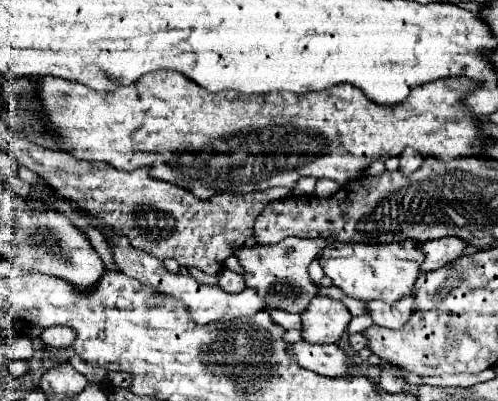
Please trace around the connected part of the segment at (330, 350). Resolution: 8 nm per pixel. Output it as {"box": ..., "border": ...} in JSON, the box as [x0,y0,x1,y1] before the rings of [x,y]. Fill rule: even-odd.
{"box":[287,340,351,376],"border":[[[299,340],[287,352],[295,356],[301,368],[323,376],[343,376],[351,366],[351,358],[337,344],[309,344]]]}

